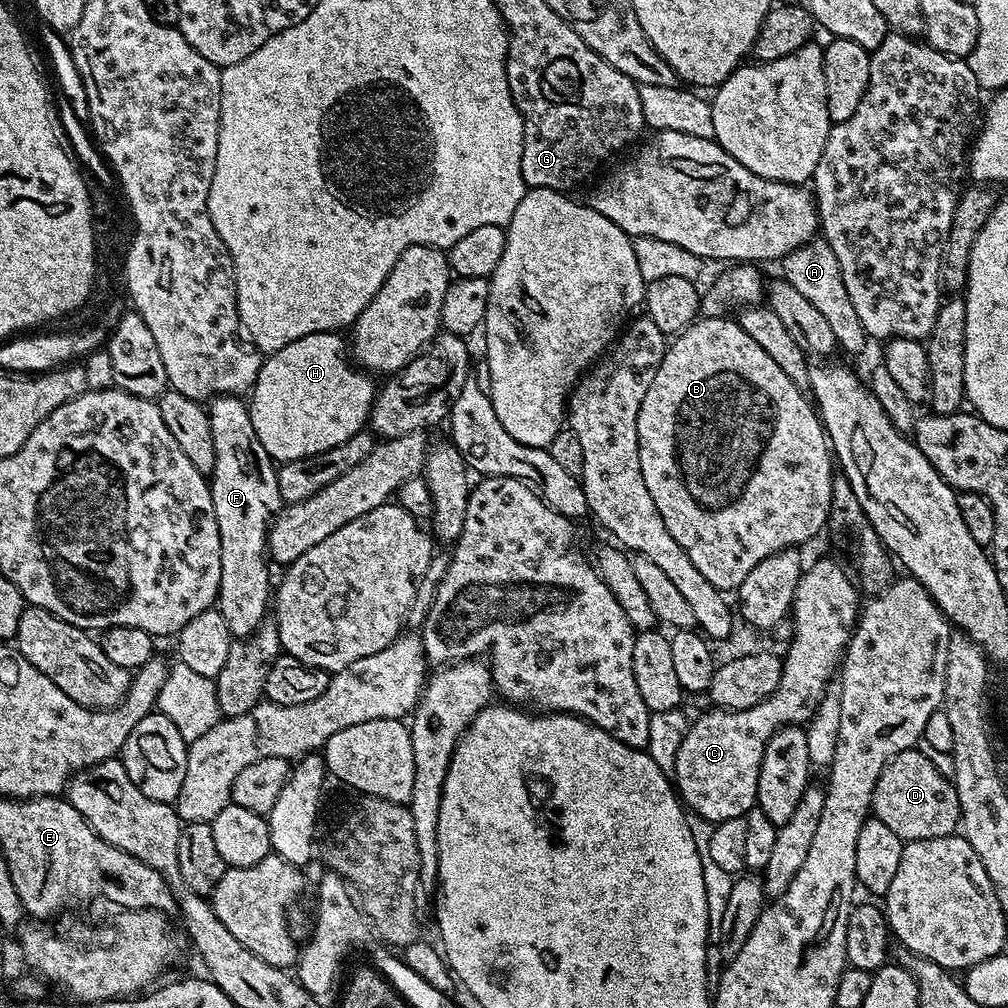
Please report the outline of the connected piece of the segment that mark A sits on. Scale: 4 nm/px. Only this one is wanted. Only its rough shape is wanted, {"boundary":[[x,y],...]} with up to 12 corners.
{"boundary":[[822,238],[784,257],[783,279],[828,319],[837,345],[870,337]]}

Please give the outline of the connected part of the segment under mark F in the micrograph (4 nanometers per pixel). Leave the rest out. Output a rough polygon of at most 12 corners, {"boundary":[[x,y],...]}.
{"boundary":[[238,396],[207,405],[222,558],[215,607],[248,638],[270,608],[277,465]]}

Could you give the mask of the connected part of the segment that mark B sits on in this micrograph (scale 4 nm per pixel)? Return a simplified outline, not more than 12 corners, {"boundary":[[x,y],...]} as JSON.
{"boundary":[[723,315],[638,410],[658,514],[728,594],[826,528],[805,389]]}

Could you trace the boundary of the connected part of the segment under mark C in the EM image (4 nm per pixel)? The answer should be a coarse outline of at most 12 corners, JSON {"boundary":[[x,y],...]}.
{"boundary":[[809,563],[775,690],[689,723],[674,787],[717,825],[757,807],[766,742],[815,714],[862,608]]}

